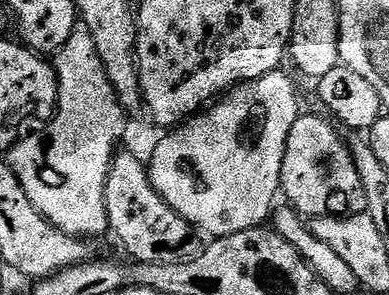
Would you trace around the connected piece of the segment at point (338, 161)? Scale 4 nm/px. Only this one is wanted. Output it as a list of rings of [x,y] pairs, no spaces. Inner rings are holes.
[[[300,113],[299,119],[293,124],[293,132],[289,132],[285,160],[281,168],[282,197],[284,199],[287,197],[286,201],[300,215],[306,216],[308,219],[346,218],[348,214],[362,214],[367,208],[365,188],[361,182],[361,176],[357,172],[357,164],[355,157],[351,154],[350,145],[346,141],[343,143],[336,123],[328,120],[322,113],[319,114]]]

